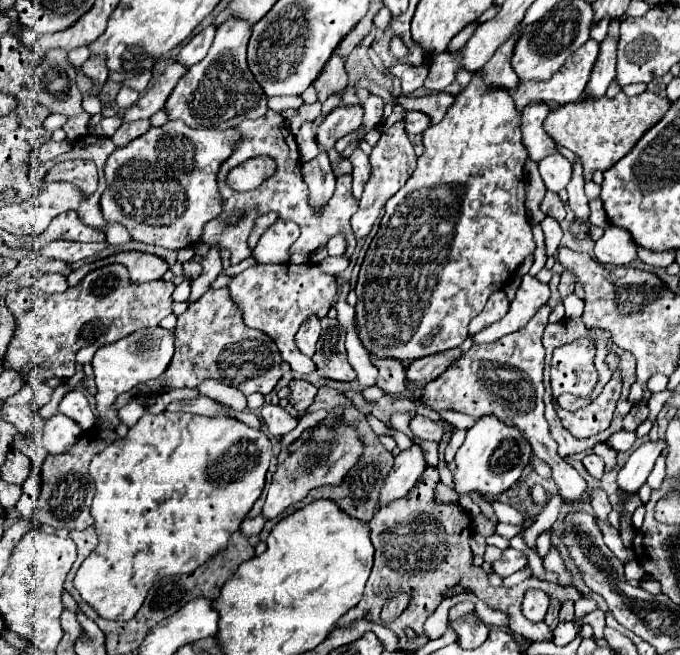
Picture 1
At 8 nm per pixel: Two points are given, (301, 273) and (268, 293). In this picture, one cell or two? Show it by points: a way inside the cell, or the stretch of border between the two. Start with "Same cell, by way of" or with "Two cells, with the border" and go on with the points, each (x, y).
Same cell, by way of (278, 292)

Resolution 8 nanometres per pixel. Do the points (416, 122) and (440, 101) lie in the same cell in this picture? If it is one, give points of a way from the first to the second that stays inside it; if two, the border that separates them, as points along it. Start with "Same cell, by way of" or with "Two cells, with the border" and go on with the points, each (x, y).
Two cells, with the border (407, 111), (421, 111), (422, 113), (425, 113), (426, 117), (430, 118), (432, 125)

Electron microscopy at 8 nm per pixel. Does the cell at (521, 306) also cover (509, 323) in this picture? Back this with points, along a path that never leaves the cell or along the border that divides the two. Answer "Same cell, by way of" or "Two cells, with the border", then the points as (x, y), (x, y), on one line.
Same cell, by way of (515, 315)

